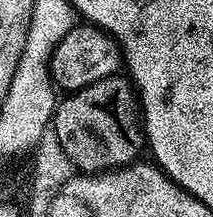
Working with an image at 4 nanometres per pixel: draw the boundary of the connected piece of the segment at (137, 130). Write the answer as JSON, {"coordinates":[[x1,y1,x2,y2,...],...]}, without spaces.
{"coordinates":[[111,76,104,80,96,80,96,84,88,84,88,88,73,91,54,107,52,125,59,137,60,148,67,156,75,171,86,176,100,175,124,166,139,157,138,149,144,146,144,130,140,125,140,107,136,101,136,91,129,81,122,76]]}

